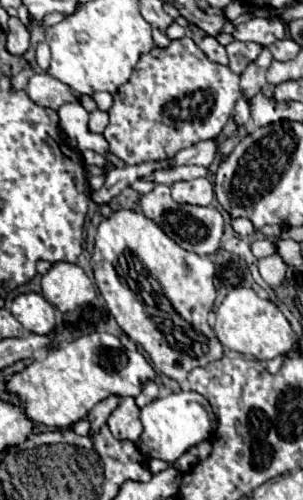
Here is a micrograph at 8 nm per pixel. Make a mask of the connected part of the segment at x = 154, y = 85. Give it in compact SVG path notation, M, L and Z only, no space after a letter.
M189 39L171 41L167 47L153 47L147 55L139 57L139 63L133 69L133 75L123 87L117 87L113 93L113 105L109 113L109 125L103 131L103 137L109 143L109 151L123 159L127 165L139 165L145 161L167 159L177 151L187 149L199 141L217 137L227 119L233 113L235 101L241 97L239 75L235 75L229 67L213 63L207 55Z

